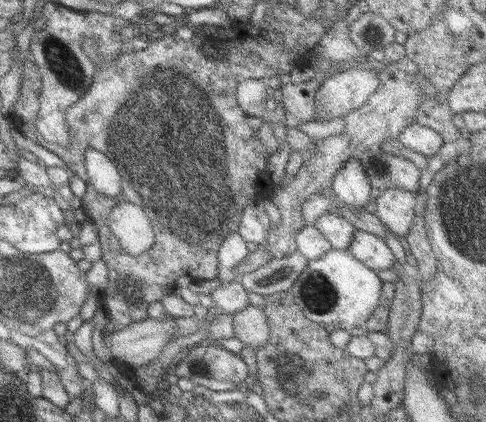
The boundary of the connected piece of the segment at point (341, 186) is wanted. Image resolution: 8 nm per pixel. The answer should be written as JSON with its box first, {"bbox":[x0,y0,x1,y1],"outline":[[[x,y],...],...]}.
{"bbox":[329,157,370,210],"outline":[[[356,157],[348,160],[331,180],[329,193],[350,210],[362,210],[370,201],[370,180]]]}

